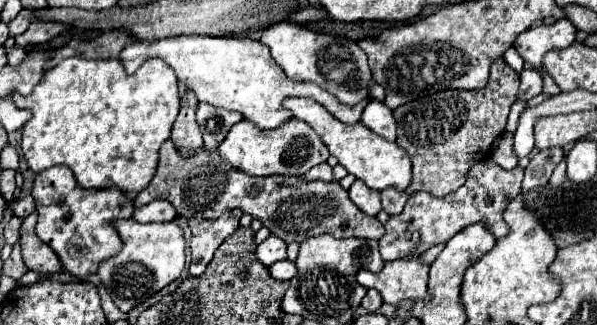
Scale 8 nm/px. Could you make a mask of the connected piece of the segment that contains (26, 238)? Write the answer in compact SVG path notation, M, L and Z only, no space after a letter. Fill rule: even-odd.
M36 213L28 215L20 227L20 247L22 247L22 259L26 267L36 273L62 271L58 255L54 255L52 249L38 239L38 235L34 233L34 227L36 227Z

